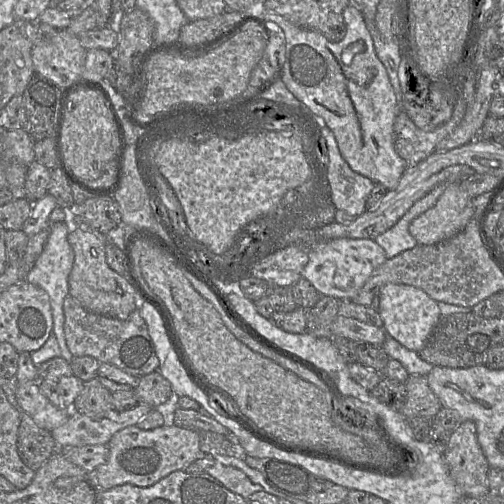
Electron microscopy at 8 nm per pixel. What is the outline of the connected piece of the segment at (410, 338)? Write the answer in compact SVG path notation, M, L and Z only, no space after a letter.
M385 284L379 291L378 313L386 334L405 348L419 352L441 316L437 302L423 290L406 284Z

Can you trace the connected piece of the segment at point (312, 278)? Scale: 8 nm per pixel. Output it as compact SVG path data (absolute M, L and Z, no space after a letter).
M336 238L317 240L308 247L309 261L301 276L308 280L321 296L352 300L371 273L386 261L382 247L371 239Z

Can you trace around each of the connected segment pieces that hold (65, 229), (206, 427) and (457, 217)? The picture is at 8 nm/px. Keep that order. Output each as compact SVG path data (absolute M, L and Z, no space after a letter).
M57 206L53 209L49 216L49 223L49 237L33 268L26 275L25 281L42 288L48 294L53 318L52 333L57 339L59 348L61 350L61 357L70 362L73 358L73 355L67 347L64 335L63 302L64 299L69 295L68 277L74 263L74 252L67 238L68 233L72 228L72 219L67 209Z
M177 408L173 413L174 425L193 428L199 432L213 432L224 435L235 446L235 454L246 456L238 442L238 438L226 427L209 416L203 416L192 409Z
M450 183L433 207L411 221L409 233L417 244L433 245L461 232L473 216L472 198L460 187L460 183Z

